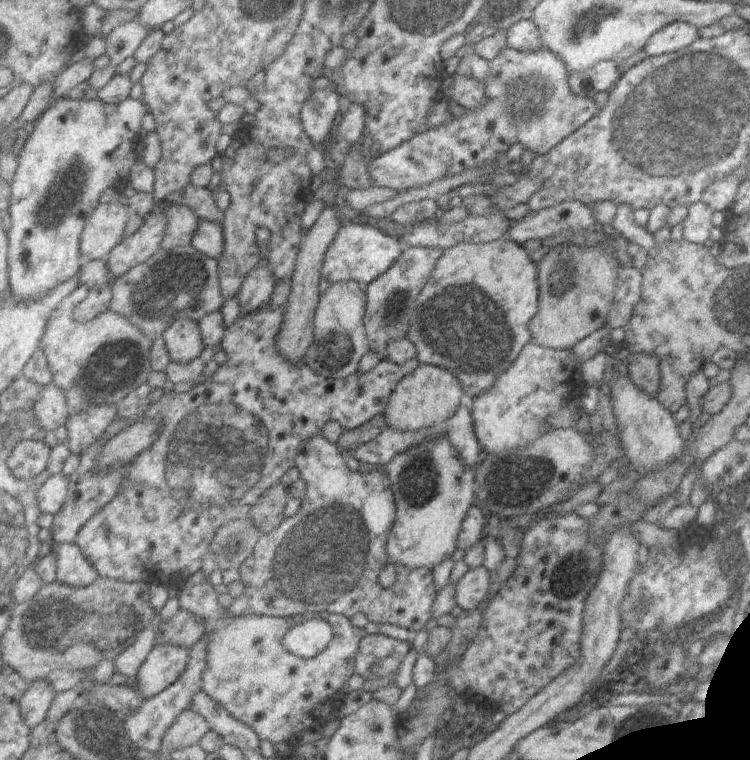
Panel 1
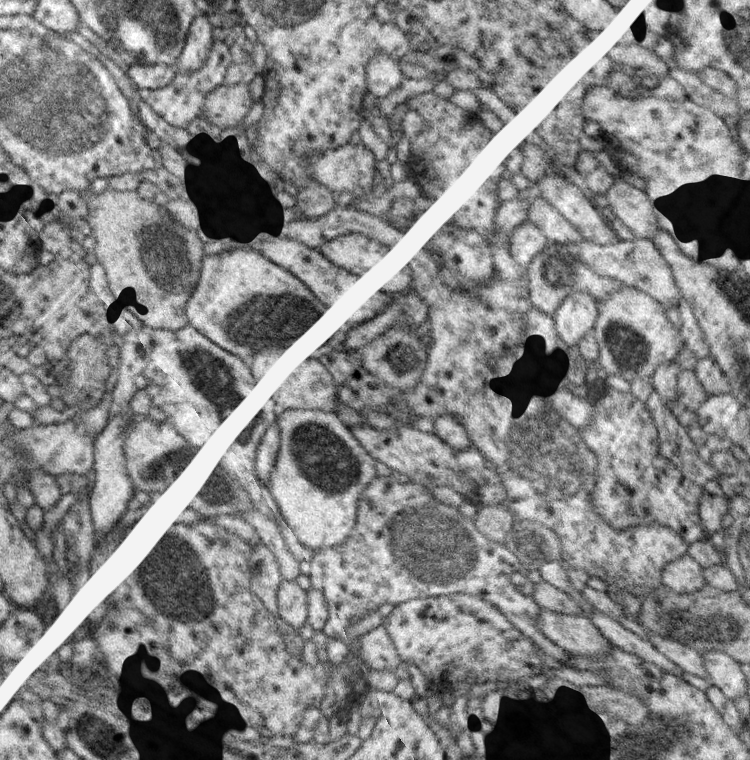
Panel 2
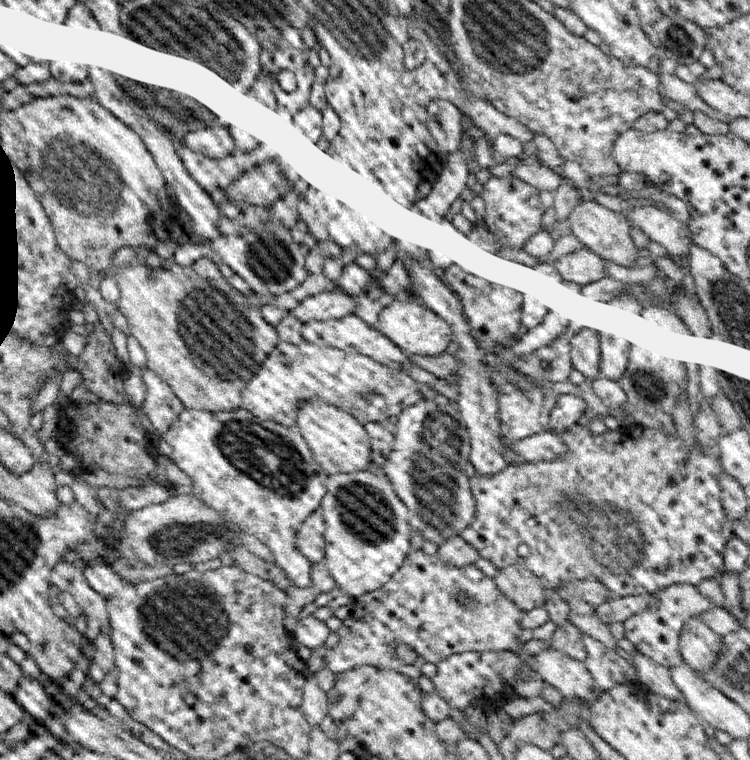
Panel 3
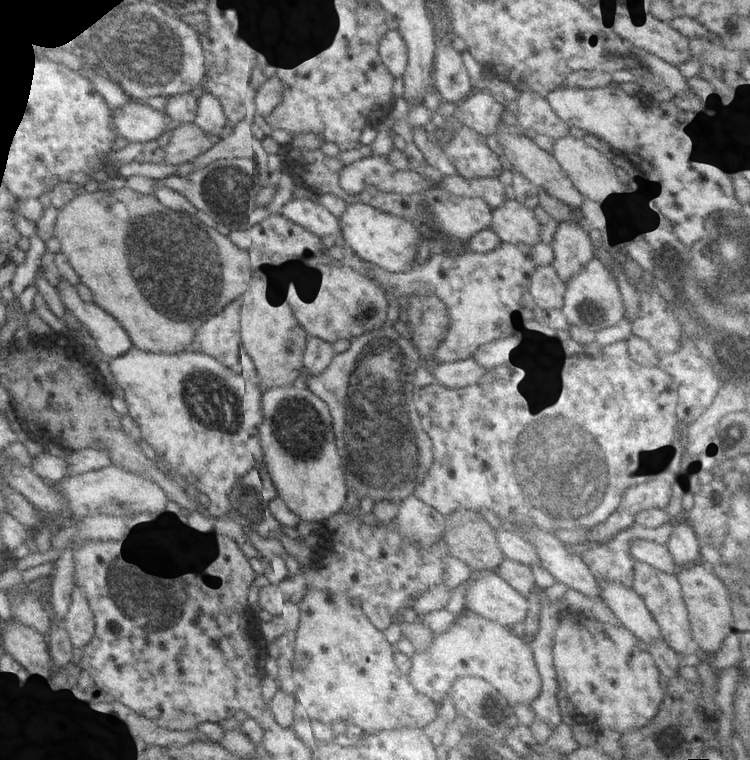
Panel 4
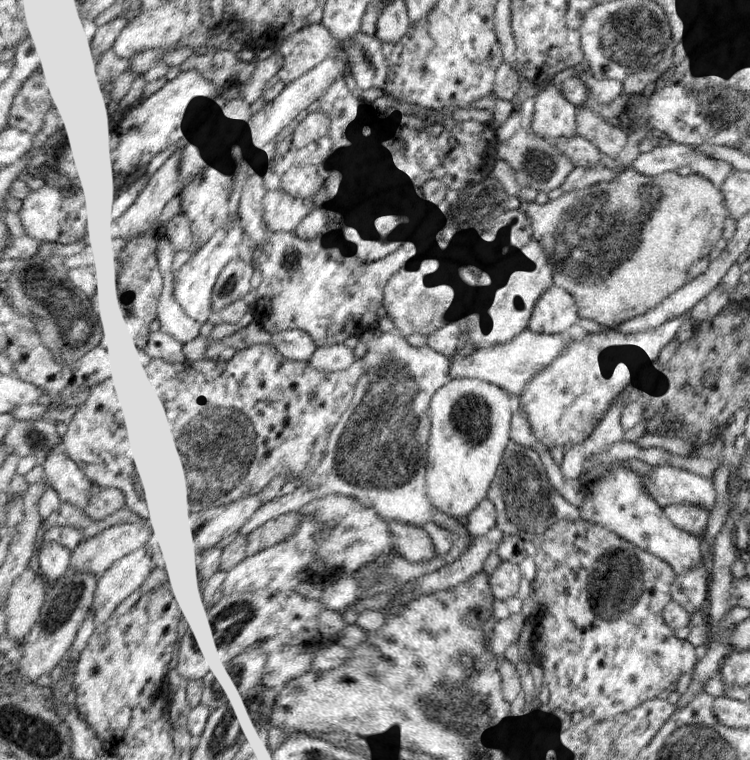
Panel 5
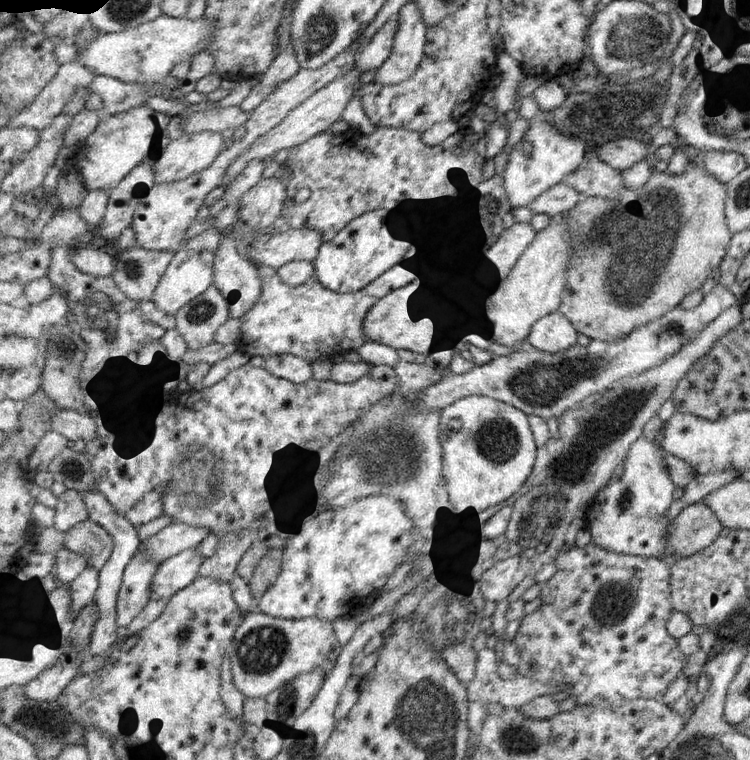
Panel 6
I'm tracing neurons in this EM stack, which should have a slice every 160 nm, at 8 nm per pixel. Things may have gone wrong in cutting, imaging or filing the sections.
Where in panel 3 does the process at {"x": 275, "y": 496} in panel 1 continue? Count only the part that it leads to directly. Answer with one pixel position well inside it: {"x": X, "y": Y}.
{"x": 516, "y": 582}

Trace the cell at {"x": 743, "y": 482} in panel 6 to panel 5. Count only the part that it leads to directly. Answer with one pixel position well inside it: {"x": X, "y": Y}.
{"x": 664, "y": 486}

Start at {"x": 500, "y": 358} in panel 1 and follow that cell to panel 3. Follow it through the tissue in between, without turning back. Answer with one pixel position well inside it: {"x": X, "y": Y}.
{"x": 296, "y": 374}

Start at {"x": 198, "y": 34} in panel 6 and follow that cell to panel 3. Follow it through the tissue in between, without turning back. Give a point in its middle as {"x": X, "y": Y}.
{"x": 718, "y": 94}

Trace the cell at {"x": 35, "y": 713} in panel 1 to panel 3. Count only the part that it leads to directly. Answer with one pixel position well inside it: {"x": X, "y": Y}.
{"x": 723, "y": 714}

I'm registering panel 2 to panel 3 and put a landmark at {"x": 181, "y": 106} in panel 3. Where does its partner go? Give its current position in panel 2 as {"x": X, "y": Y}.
{"x": 137, "y": 47}

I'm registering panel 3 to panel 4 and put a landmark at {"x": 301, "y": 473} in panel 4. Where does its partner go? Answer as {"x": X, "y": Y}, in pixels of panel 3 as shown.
{"x": 350, "y": 543}

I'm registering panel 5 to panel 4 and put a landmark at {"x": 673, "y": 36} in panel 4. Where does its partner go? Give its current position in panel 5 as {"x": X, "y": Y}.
{"x": 112, "y": 42}

